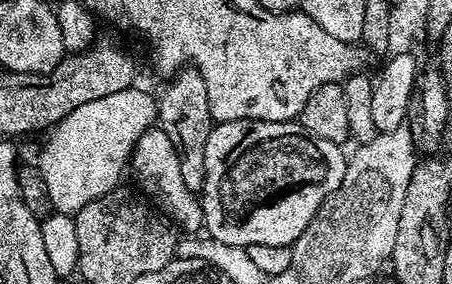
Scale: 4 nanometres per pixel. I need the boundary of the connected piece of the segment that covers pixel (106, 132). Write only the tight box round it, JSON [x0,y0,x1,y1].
[36,87,157,215]

